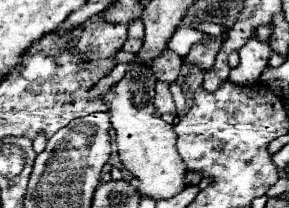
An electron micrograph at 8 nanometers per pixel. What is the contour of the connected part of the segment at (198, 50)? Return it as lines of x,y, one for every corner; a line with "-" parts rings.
222,35
222,37
212,37
208,43
194,45
194,47
190,49
190,53
188,53
188,57
186,57
186,59
188,59
190,63
200,65
202,69
210,69
210,67
212,67
212,63
214,63
216,53
218,53
218,49
220,49
222,39
224,39
224,35

